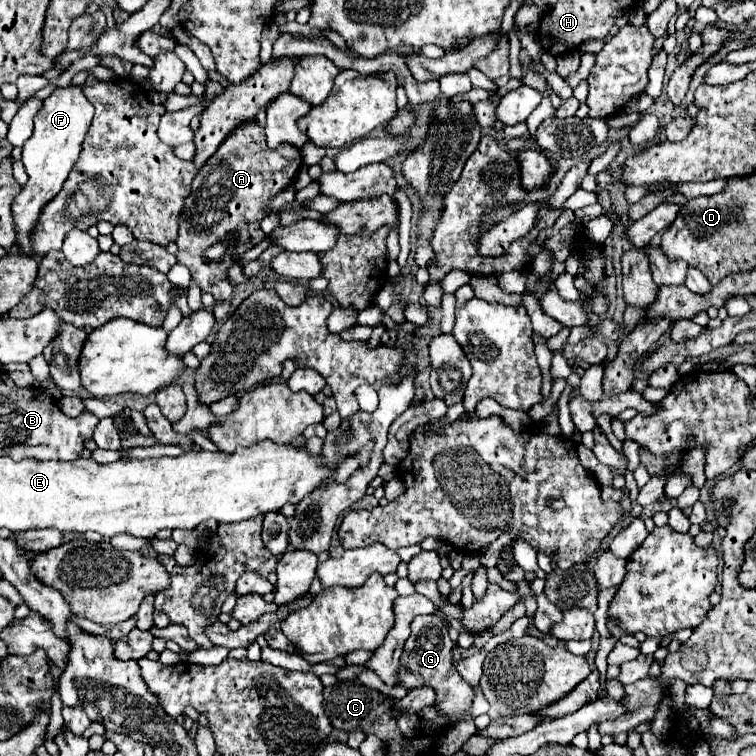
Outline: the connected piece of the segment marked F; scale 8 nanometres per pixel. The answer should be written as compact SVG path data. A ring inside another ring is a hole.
M57 88L45 102L43 108L35 116L35 130L33 136L23 146L23 164L29 174L29 180L21 194L17 194L17 200L13 202L13 220L17 226L17 248L25 256L33 256L29 234L33 232L33 226L37 224L37 218L41 216L41 210L47 202L51 202L59 190L63 188L63 182L67 180L71 168L75 166L83 138L91 126L93 118L93 106L83 96L81 88Z

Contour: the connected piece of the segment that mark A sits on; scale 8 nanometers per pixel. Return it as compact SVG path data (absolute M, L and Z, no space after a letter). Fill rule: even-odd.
M243 124L239 126L233 134L229 134L229 138L219 146L219 150L207 160L207 164L199 170L199 174L195 176L193 180L193 190L191 194L187 196L185 200L185 208L181 212L181 226L179 226L179 238L177 238L177 246L179 246L179 252L177 252L177 260L181 264L185 264L189 270L191 270L191 276L193 280L197 280L197 284L201 286L203 292L211 292L215 296L217 302L221 300L229 300L231 298L231 292L233 292L233 286L229 284L225 272L229 266L233 266L233 258L241 252L247 252L251 250L255 244L259 244L263 240L263 230L259 228L259 220L265 218L263 214L263 208L265 204L281 190L285 190L293 180L295 180L295 174L299 172L301 168L301 152L295 148L295 146L289 146L289 144L283 144L279 146L277 150L269 150L267 144L265 144L265 132L259 124ZM225 196L227 198L227 204L223 206L221 212L217 212L217 200ZM217 242L223 242L227 246L225 250L225 256L219 258L219 260L207 260L203 256L203 252L217 244Z

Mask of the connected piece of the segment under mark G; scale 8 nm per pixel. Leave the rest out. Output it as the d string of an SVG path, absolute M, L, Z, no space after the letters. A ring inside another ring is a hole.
M433 614L417 616L411 624L411 636L405 642L405 650L401 654L401 682L405 688L415 690L421 686L429 686L437 694L437 708L441 714L453 718L453 722L469 722L471 716L471 702L473 702L473 690L469 684L463 682L463 678L453 668L453 656L451 650L455 648L453 640L447 634L445 622Z

